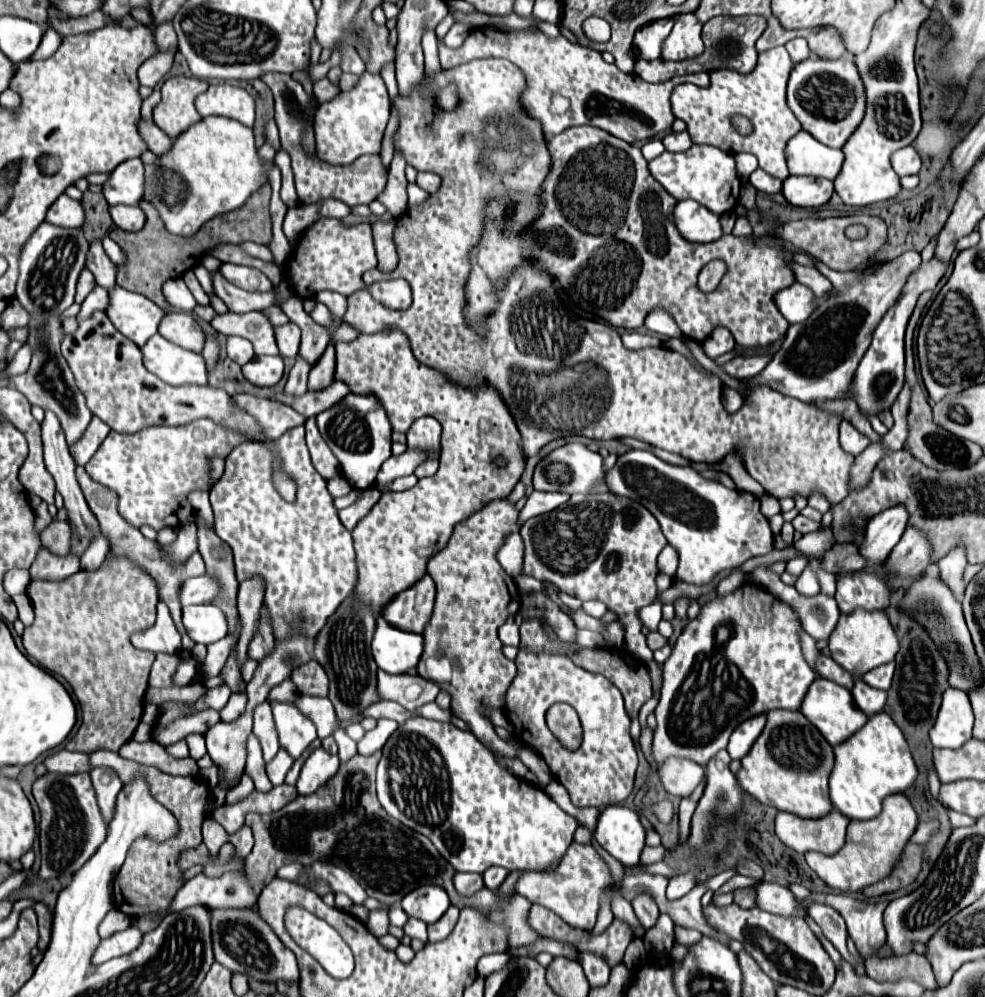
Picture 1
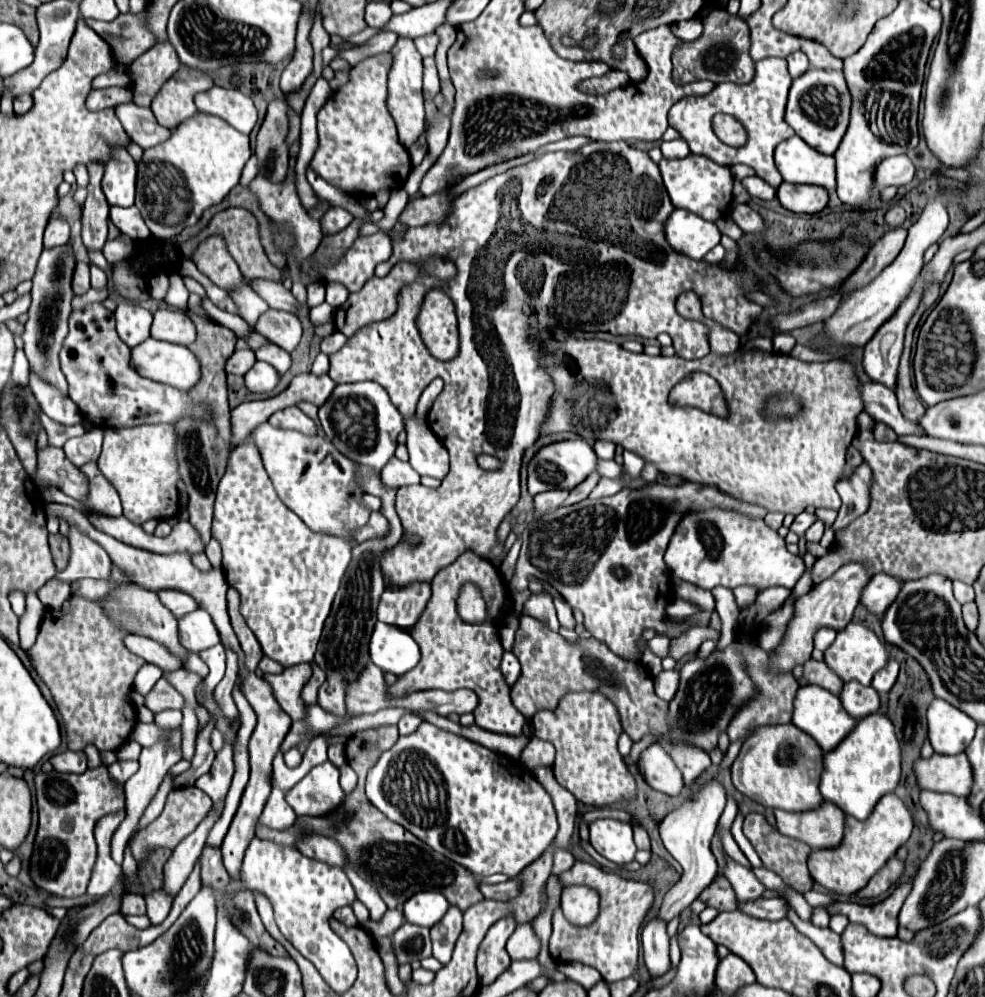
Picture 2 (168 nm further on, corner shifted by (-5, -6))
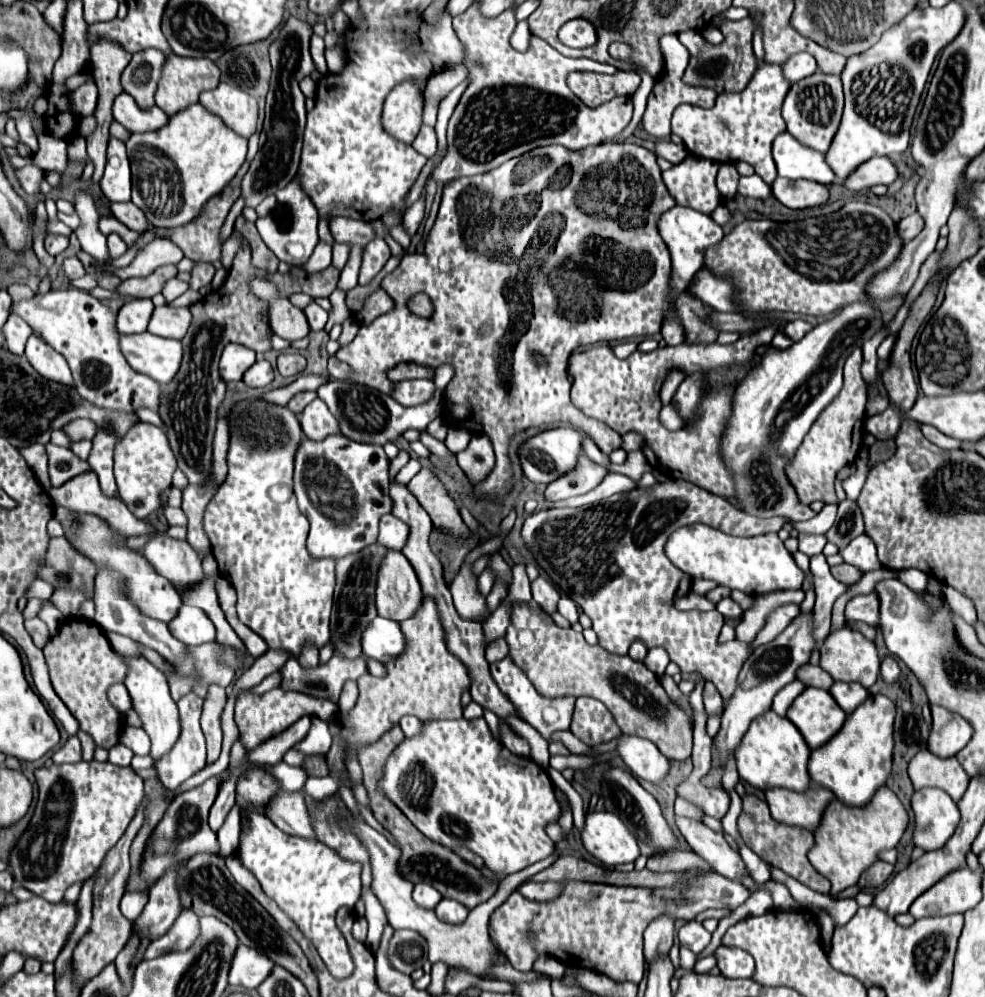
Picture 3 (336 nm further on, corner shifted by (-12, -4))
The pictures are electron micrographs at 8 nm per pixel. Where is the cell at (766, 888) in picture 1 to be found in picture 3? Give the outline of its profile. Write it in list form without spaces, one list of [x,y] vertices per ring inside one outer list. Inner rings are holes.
[[[675,817],[675,825],[685,841],[695,849],[695,853],[709,861],[713,869],[723,877],[731,881],[741,881],[741,877],[749,873],[741,855],[727,845],[723,833],[709,829],[699,821],[687,821],[687,817]]]

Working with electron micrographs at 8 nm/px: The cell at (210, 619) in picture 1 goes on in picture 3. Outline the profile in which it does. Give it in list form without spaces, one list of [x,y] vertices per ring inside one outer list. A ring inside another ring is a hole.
[[[183,605],[177,617],[169,621],[169,629],[171,635],[185,645],[203,645],[215,641],[215,625],[199,607]]]

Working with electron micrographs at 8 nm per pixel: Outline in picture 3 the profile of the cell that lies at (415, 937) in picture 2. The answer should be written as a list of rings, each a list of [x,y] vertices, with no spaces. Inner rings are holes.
[[[399,929],[389,941],[387,957],[393,969],[409,975],[427,961],[427,941],[411,929]]]

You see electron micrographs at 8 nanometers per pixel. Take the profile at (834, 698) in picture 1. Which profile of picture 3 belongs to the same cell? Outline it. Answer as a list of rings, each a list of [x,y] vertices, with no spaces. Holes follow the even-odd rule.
[[[807,687],[787,709],[787,719],[807,739],[809,749],[825,745],[845,723],[843,709],[835,703],[829,691]]]

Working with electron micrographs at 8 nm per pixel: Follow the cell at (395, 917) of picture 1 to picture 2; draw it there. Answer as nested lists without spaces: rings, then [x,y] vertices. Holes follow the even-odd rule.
[[[388,909],[386,915],[384,915],[378,923],[368,921],[368,923],[364,925],[364,929],[366,929],[368,933],[372,933],[374,939],[378,939],[378,937],[384,937],[384,935],[392,935],[402,923],[404,923],[404,915],[402,915],[398,909]]]

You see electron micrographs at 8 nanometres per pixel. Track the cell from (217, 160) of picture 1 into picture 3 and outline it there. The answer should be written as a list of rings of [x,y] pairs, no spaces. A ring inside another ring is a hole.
[[[199,103],[189,105],[189,109],[183,109],[183,113],[175,113],[175,117],[169,117],[165,129],[157,129],[155,133],[133,133],[125,145],[133,179],[131,201],[155,227],[181,227],[193,221],[201,207],[235,177],[247,155],[247,139],[227,129],[227,125],[223,125],[217,115],[213,117],[213,113],[209,113]]]

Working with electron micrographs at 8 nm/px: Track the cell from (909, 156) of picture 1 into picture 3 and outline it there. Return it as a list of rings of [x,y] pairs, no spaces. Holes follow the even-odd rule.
[[[871,157],[871,161],[865,161],[843,181],[843,187],[849,191],[861,191],[869,189],[873,185],[891,185],[897,179],[897,167],[889,157]]]

